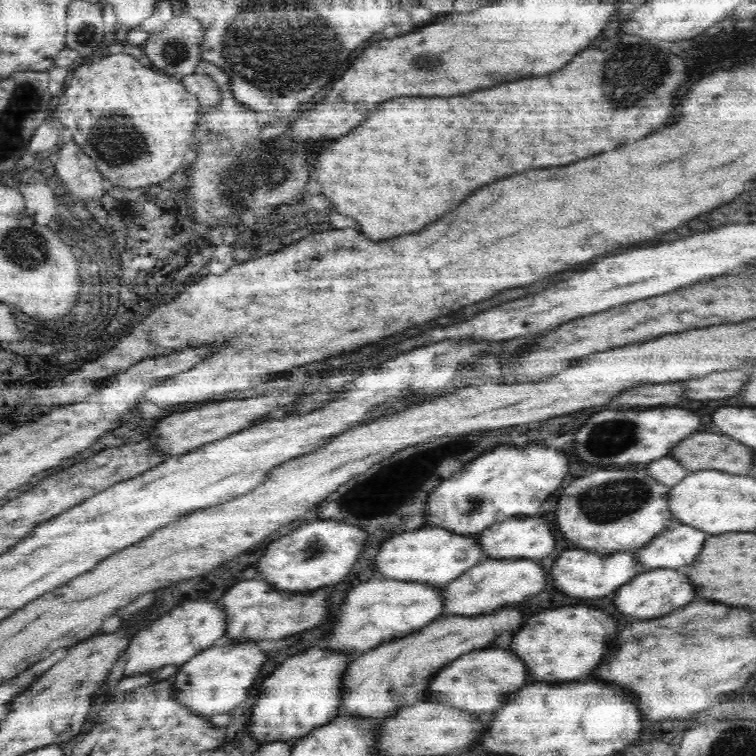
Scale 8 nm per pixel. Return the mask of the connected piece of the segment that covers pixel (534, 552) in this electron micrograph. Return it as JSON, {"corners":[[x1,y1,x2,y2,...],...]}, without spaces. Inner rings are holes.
{"corners":[[541,516,526,517,523,519,508,519,483,530,478,534,478,543,482,551,490,558,518,558,534,559,546,558,554,546,554,530]]}

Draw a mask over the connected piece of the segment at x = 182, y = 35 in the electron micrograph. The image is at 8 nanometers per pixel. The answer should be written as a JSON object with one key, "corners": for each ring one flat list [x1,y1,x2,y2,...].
{"corners":[[184,12,180,16,173,16,162,31,150,34,142,50,146,53,152,66,156,66,162,74,181,80,186,75,194,74,196,68,203,65,199,56,204,37,203,24,192,18,188,12]]}

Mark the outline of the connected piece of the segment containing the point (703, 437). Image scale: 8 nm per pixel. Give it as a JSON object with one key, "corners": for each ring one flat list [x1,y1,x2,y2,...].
{"corners":[[696,432,676,450,672,448,670,454,688,470,724,470,752,476,754,450,734,438,718,436,714,432]]}

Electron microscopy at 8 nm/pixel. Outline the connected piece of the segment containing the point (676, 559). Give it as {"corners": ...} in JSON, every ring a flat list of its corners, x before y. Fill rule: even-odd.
{"corners":[[676,526,654,536,650,544,638,548,634,554,646,568,680,568,690,564,702,550,706,534,692,526]]}

